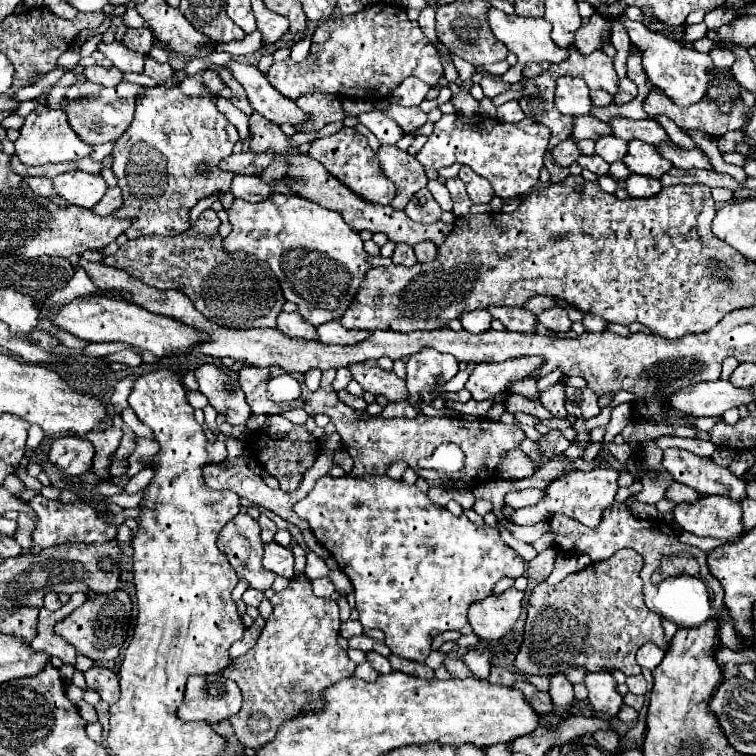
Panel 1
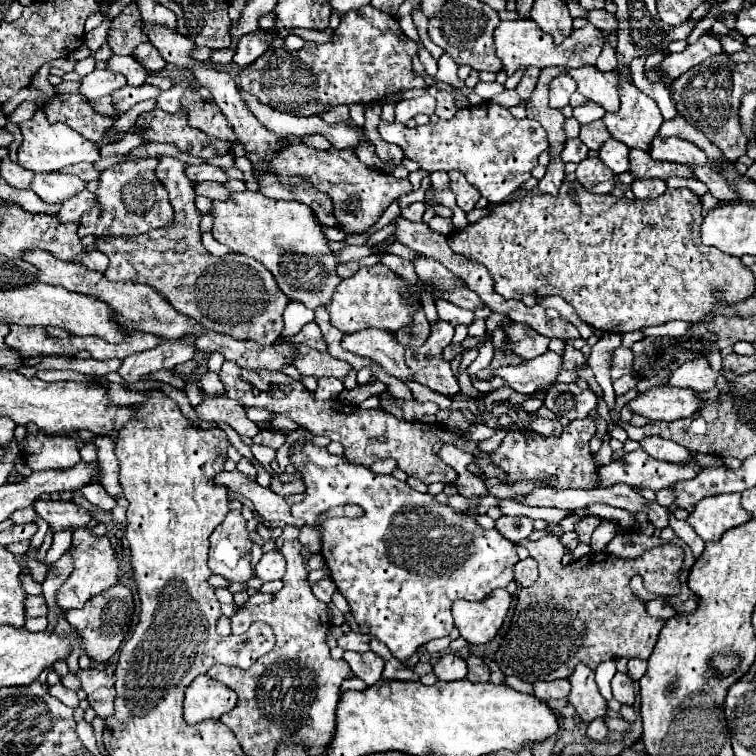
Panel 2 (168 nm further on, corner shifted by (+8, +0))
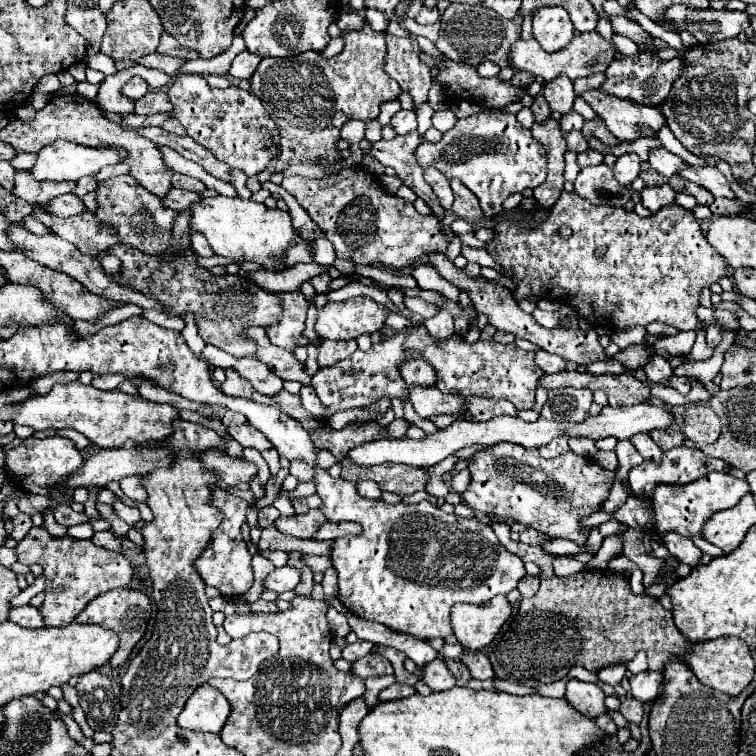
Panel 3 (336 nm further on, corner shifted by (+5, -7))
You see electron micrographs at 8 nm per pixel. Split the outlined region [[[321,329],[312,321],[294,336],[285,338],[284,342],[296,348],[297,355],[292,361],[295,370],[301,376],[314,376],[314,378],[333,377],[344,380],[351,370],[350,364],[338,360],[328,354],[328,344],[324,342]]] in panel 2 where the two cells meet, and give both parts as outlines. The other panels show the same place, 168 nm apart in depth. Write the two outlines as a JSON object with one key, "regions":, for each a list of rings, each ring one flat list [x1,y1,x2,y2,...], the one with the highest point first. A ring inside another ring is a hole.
{"regions":[[[312,321,308,324,305,324,298,334,285,338,284,342,295,344,301,343,301,345,324,352,328,350,328,344,324,342,325,340,322,337,323,334,320,330,321,329,318,327,318,324]],[[289,343,289,346,296,348,297,355,292,361,295,370,301,376,314,376,314,378,333,377,344,380,344,377,351,370,350,364,344,360,333,358,328,351,320,352,301,343]]]}

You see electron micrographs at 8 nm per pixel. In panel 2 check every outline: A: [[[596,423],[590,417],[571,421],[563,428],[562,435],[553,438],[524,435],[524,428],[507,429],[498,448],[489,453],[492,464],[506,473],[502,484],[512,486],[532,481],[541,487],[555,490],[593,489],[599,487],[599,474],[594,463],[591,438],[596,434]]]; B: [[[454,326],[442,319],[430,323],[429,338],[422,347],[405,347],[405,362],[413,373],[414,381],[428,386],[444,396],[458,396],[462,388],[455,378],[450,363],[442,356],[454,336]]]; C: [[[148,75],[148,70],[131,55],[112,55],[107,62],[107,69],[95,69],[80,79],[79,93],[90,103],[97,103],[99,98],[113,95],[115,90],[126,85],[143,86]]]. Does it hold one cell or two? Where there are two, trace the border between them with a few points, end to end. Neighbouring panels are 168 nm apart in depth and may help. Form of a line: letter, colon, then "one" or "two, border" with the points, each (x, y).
A: one
B: one
C: two, border (107, 69), (109, 68), (121, 73), (125, 77), (127, 84)

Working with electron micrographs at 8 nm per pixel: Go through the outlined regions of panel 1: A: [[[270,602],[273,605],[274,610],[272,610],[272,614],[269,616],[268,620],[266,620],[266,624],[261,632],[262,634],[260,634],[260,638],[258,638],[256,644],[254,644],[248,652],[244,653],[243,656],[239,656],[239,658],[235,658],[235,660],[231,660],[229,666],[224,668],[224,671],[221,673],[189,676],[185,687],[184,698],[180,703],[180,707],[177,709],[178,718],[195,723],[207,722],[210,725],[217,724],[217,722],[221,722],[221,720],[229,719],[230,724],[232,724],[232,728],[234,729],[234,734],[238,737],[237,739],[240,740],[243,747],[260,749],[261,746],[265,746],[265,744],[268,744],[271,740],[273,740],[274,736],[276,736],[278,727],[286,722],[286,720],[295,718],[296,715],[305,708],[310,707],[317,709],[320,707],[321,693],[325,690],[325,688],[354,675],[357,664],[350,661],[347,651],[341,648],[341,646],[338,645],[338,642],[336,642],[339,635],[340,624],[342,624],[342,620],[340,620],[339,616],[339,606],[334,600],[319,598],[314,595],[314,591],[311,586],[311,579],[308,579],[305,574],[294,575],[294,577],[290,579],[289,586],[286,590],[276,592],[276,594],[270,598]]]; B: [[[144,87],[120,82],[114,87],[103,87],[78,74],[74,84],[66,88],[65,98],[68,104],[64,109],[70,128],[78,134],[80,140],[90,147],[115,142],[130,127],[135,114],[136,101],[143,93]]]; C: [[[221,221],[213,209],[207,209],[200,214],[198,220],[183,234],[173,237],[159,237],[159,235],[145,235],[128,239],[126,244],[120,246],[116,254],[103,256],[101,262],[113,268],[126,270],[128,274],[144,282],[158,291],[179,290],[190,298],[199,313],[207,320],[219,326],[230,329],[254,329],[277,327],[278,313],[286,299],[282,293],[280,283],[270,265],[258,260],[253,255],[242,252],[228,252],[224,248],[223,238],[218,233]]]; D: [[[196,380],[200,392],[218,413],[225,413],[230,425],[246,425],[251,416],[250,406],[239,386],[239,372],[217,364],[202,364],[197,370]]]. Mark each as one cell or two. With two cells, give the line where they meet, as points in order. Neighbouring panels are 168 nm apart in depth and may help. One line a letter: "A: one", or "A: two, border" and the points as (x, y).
A: two, border (221, 672), (238, 686), (242, 696), (239, 710), (229, 719)
B: two, border (103, 88), (96, 94), (82, 95), (68, 100)
C: one
D: one

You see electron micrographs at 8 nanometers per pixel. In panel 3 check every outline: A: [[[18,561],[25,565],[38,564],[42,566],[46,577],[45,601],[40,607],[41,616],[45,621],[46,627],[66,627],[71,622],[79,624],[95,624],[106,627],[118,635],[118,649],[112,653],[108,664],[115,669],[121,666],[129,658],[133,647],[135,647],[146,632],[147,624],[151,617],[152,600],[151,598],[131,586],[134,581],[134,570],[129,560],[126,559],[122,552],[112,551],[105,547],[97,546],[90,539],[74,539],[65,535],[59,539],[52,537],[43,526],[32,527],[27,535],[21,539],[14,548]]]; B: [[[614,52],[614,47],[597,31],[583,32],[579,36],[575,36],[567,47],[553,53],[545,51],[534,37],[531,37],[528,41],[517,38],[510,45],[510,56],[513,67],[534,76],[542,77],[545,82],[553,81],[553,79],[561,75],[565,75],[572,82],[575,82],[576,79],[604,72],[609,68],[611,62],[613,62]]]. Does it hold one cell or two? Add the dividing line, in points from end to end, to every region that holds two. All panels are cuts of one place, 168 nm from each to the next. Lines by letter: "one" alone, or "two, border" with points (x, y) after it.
A: two, border (131, 586), (113, 588), (101, 593), (76, 615), (73, 619), (74, 621)
B: one

